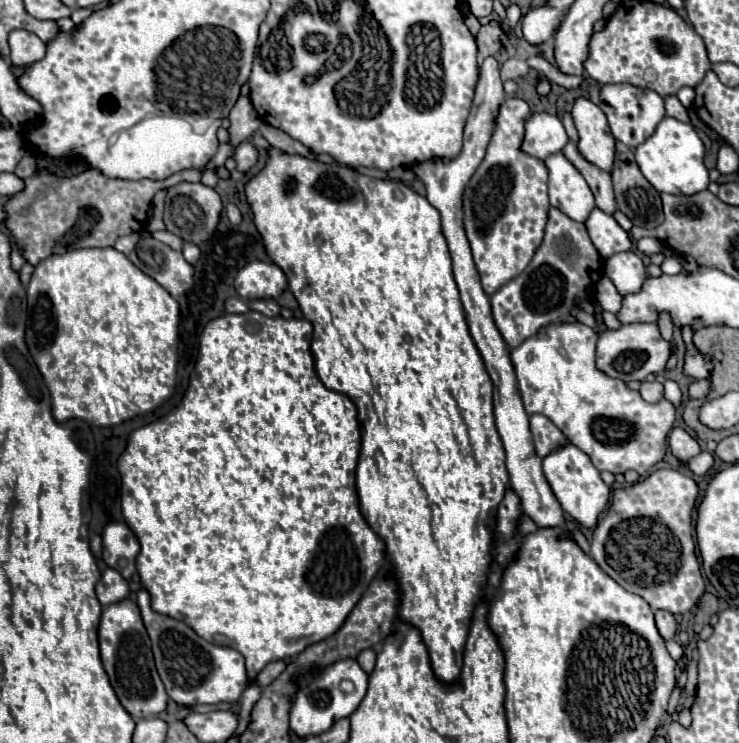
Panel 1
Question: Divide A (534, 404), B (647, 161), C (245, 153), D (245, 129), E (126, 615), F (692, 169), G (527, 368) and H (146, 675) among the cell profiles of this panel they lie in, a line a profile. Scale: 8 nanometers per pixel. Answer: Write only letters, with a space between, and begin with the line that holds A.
A G
B F
C
D
E H

